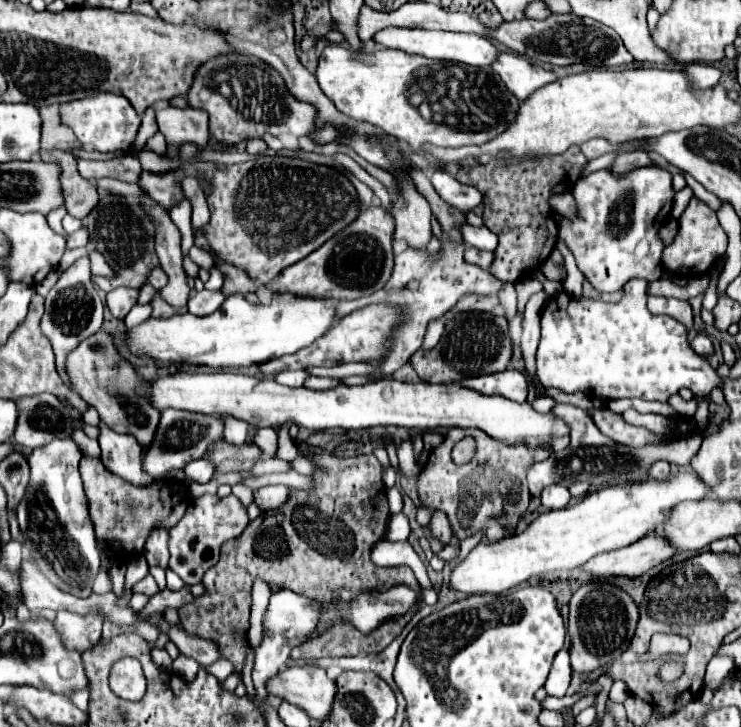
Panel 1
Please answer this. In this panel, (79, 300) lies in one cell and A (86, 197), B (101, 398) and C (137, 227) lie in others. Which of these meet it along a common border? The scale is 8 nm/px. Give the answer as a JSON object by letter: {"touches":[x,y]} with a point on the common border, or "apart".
{"A":"apart","B":{"touches":[70,352]},"C":{"touches":[93,282]}}

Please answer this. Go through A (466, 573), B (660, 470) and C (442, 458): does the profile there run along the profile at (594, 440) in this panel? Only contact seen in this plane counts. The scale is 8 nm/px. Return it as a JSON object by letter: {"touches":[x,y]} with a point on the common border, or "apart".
{"A":{"touches":[618,484]},"B":{"touches":[654,462]},"C":{"touches":[526,478]}}

